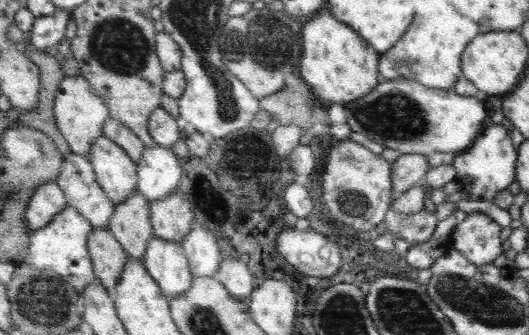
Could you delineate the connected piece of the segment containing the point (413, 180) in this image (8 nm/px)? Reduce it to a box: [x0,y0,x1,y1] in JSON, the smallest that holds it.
[390,154,428,199]

